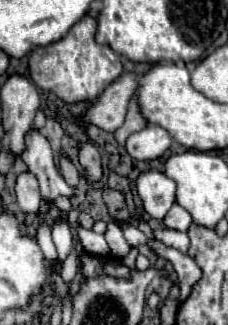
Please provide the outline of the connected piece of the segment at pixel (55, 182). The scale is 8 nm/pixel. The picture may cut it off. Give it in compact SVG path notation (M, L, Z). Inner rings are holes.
M29 131L27 135L27 149L21 155L21 159L27 163L29 171L37 177L39 181L39 191L41 191L41 199L45 203L55 203L57 197L63 195L73 195L73 187L69 187L55 161L53 161L53 151L49 147L49 141L39 133L39 131Z

